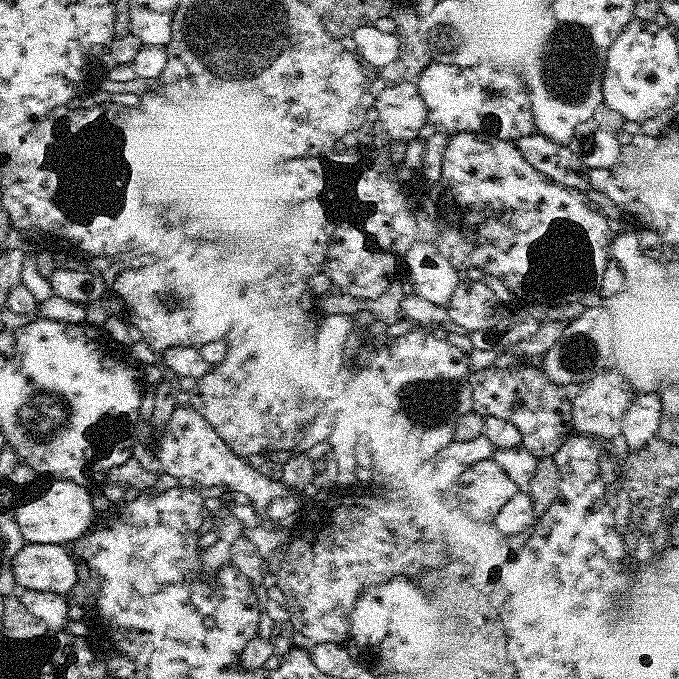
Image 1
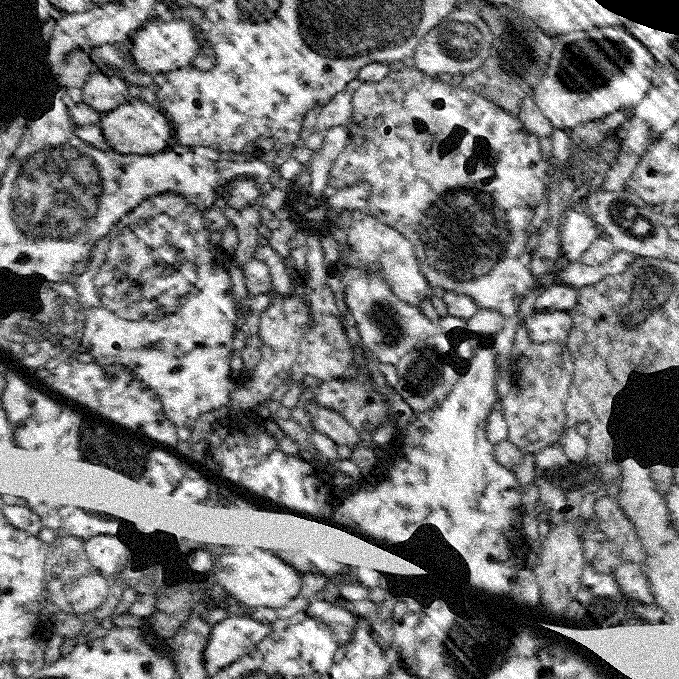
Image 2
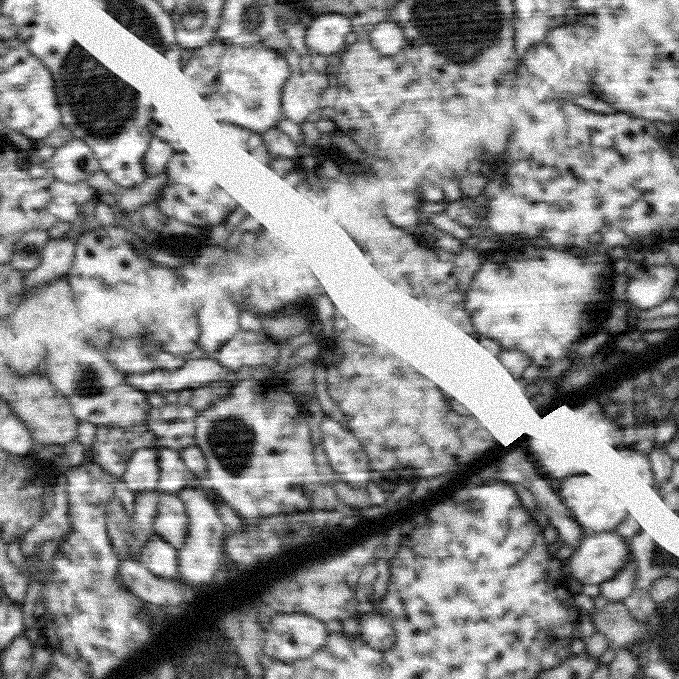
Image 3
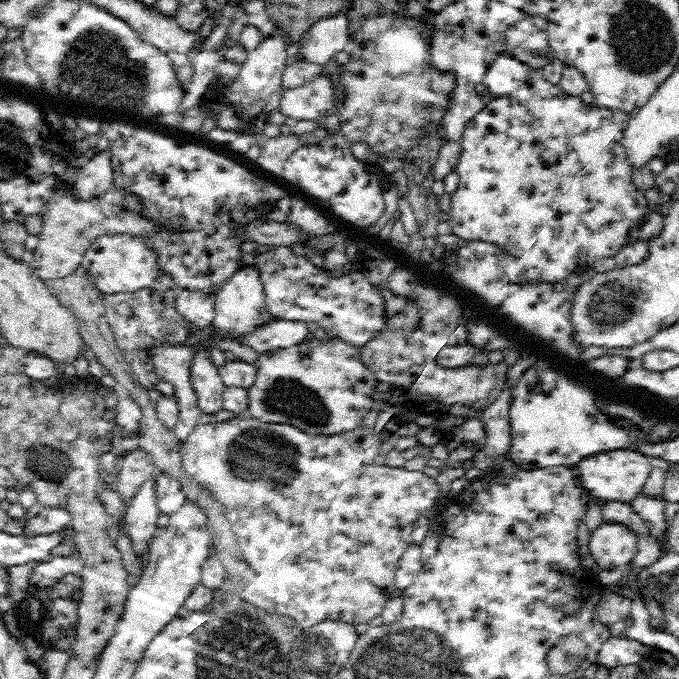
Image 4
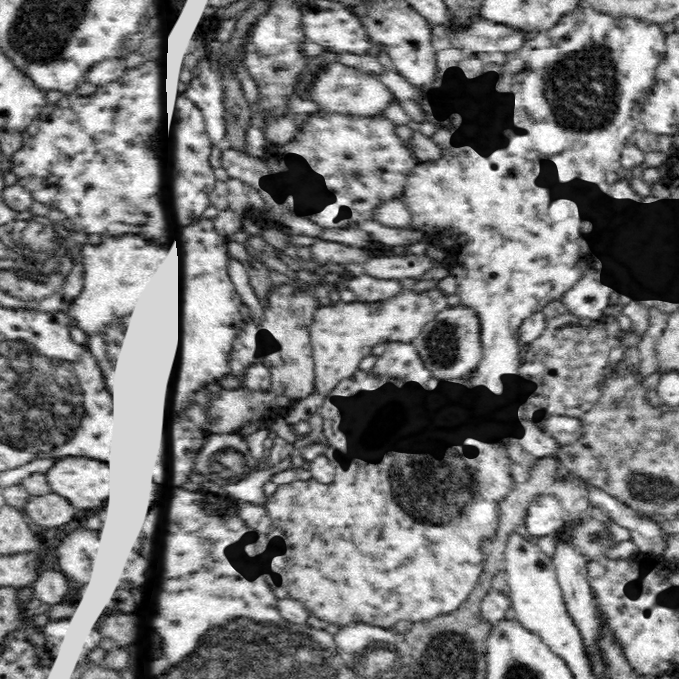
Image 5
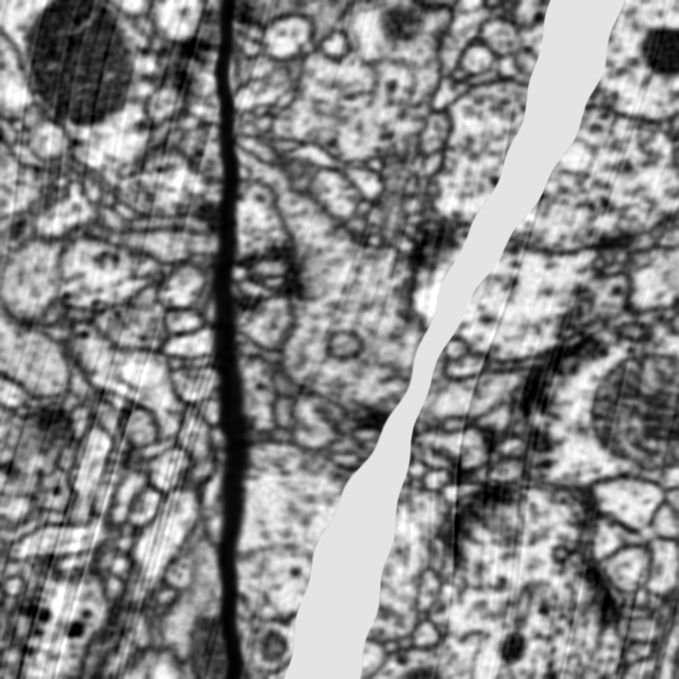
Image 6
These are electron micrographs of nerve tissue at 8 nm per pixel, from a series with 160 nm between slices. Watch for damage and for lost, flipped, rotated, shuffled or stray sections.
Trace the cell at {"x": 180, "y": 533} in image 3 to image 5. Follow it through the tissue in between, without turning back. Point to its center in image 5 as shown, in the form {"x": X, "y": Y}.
{"x": 358, "y": 556}

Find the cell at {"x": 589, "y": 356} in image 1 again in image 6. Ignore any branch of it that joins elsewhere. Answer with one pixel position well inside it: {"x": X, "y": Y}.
{"x": 140, "y": 375}

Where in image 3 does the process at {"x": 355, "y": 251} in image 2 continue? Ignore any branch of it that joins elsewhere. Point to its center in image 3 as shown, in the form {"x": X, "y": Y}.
{"x": 255, "y": 451}

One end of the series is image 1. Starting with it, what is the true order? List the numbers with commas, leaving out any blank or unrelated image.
1, 3, 6, 4, 5, 2

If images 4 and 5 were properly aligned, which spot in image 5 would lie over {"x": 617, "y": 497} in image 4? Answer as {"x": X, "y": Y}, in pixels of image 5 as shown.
{"x": 75, "y": 511}

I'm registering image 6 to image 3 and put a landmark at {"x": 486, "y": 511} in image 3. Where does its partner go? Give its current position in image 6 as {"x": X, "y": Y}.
{"x": 528, "y": 516}

